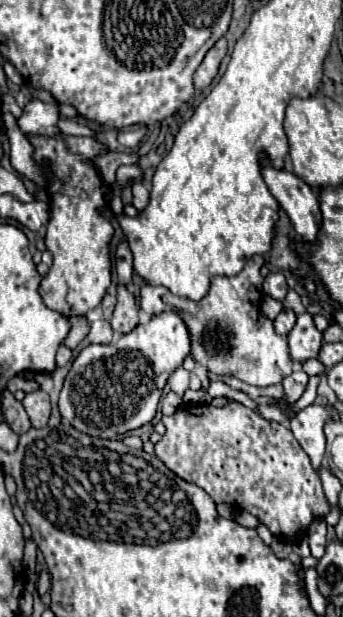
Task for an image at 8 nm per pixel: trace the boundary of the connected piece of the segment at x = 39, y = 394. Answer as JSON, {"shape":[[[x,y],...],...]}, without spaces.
{"shape":[[[35,391],[35,393],[27,393],[23,399],[23,407],[31,419],[33,427],[45,427],[51,415],[51,407],[49,407],[49,395],[45,391]]]}

